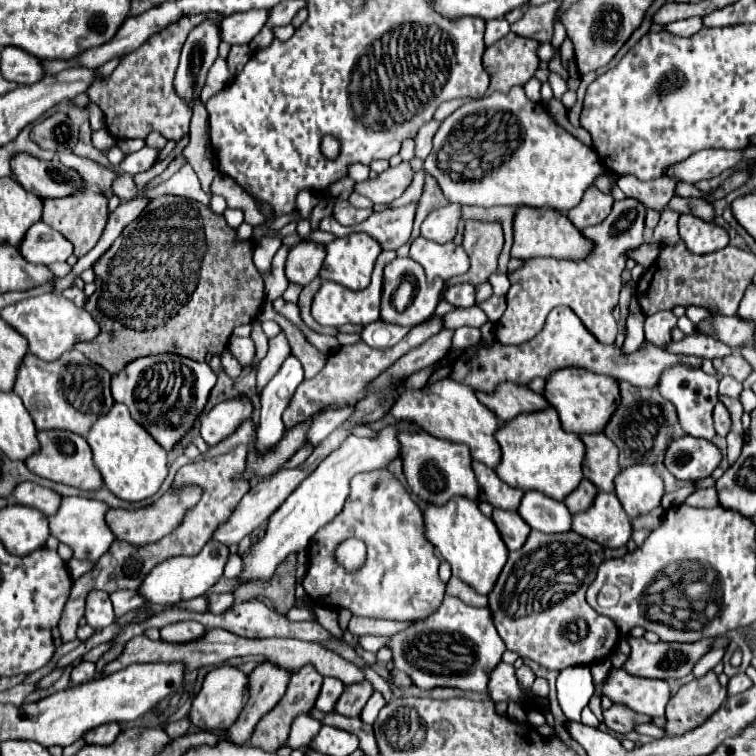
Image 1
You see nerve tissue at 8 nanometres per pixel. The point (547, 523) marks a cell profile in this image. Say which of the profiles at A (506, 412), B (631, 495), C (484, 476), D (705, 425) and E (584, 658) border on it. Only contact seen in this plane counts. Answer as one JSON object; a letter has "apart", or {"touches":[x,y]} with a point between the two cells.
{"A":"apart","B":"apart","C":{"touches":[520,502]},"D":"apart","E":{"touches":[550,533]}}

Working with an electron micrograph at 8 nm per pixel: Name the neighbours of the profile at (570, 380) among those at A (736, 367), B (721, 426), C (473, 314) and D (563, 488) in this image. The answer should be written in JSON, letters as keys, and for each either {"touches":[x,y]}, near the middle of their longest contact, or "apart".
{"A":"apart","B":"apart","C":"apart","D":{"touches":[561,423]}}

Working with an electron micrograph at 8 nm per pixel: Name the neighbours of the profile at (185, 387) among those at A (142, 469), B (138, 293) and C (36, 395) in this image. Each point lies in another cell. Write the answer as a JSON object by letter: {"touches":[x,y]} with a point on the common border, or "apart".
{"A":{"touches":[142,426]},"B":{"touches":[156,354]},"C":{"touches":[111,391]}}

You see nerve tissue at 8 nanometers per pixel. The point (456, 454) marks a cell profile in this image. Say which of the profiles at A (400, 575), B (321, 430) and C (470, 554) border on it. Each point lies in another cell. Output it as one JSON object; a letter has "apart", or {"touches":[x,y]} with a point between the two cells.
{"A":{"touches":[410,491]},"B":"apart","C":{"touches":[453,497]}}

